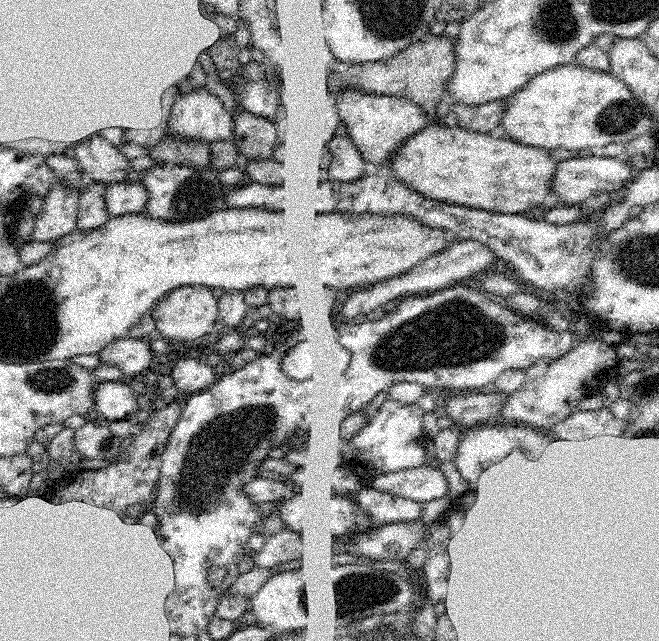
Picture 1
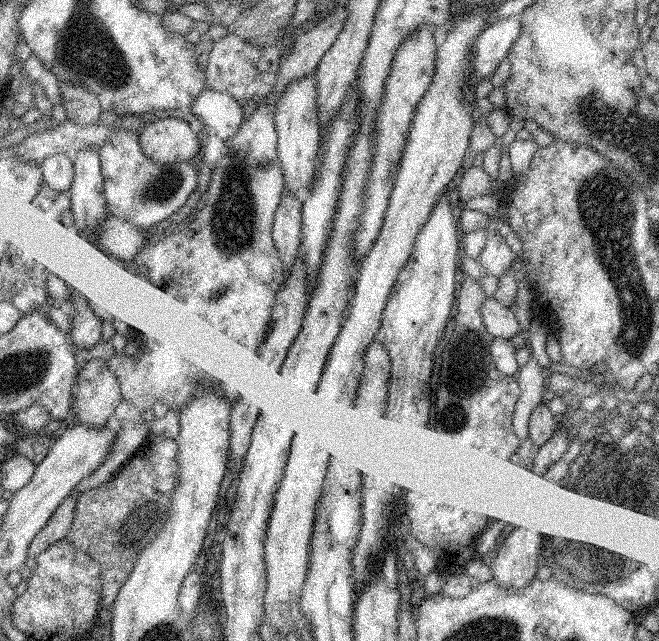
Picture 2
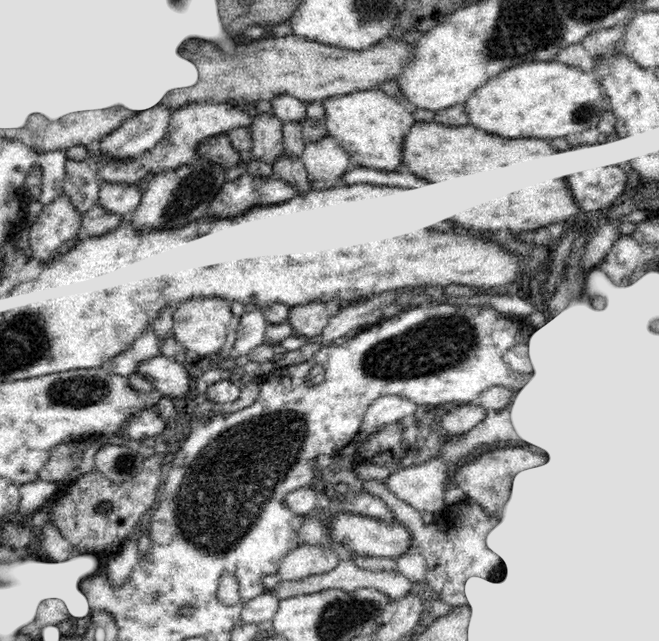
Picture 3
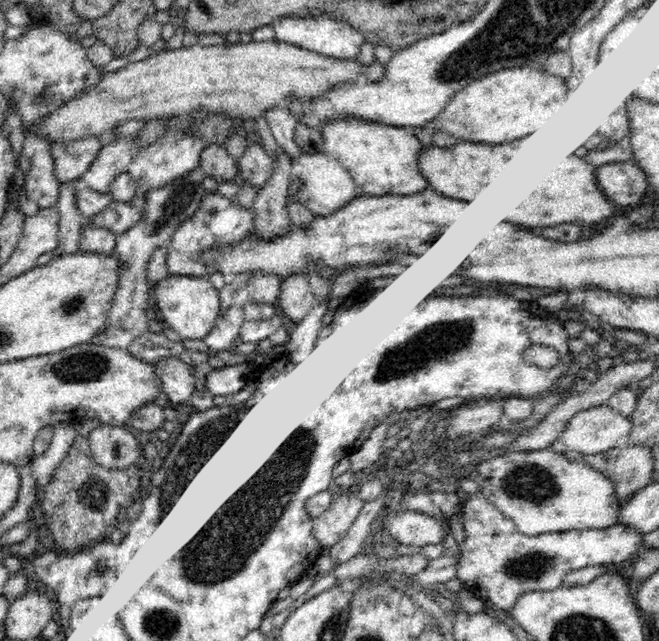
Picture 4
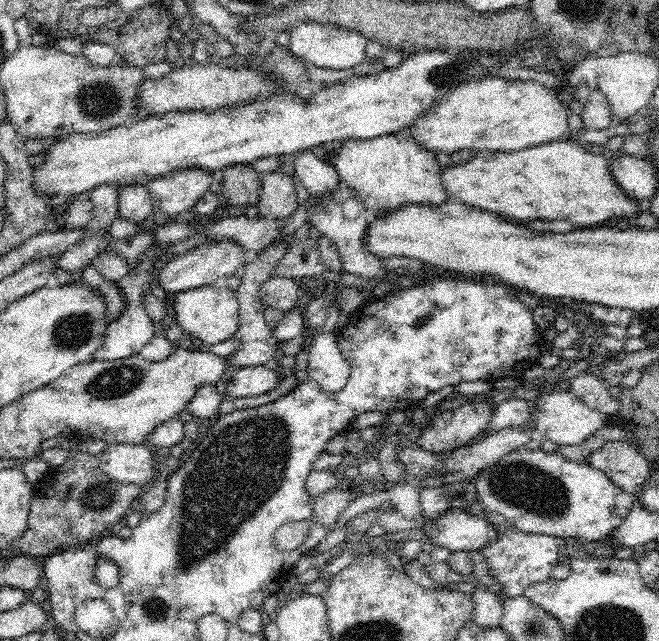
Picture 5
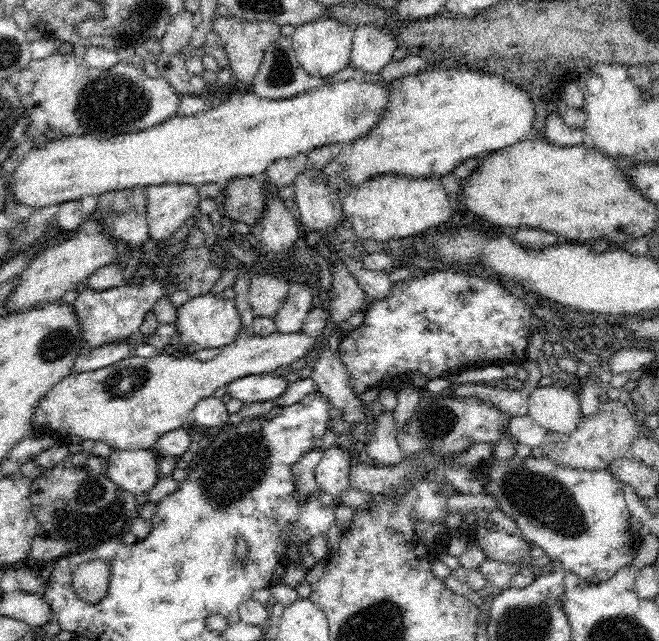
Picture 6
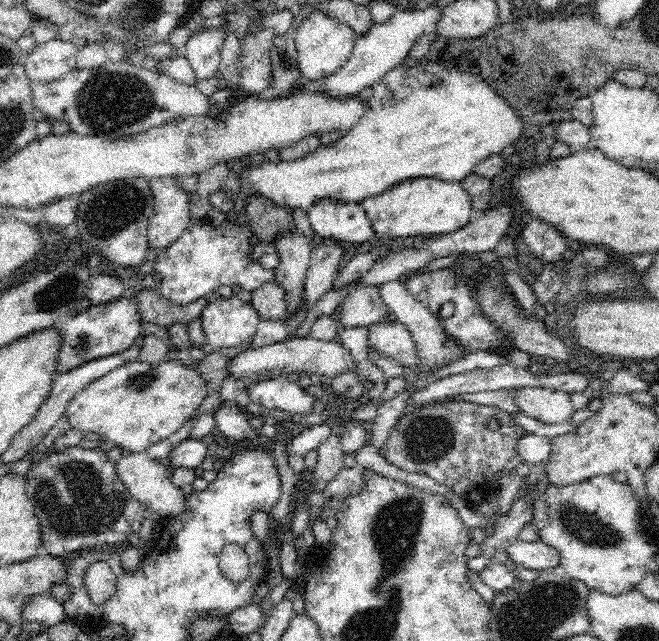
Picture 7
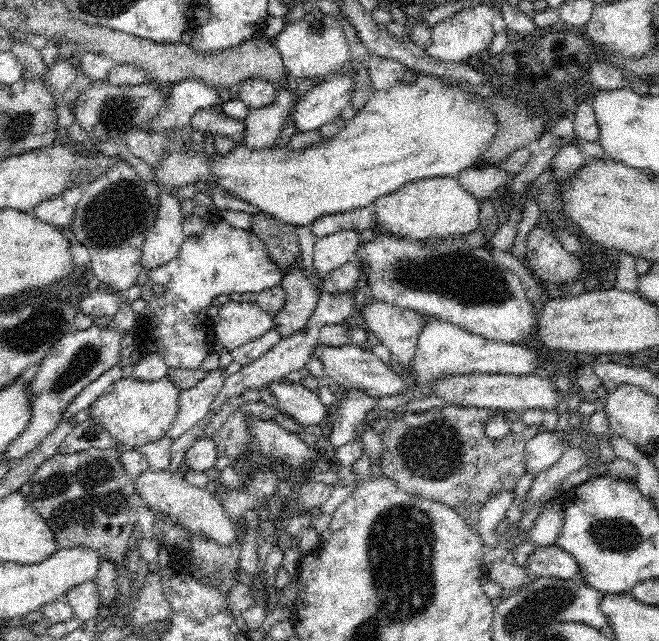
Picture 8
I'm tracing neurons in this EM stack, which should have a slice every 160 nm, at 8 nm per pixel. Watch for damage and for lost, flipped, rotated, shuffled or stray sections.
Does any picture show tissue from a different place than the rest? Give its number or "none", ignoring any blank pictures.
2

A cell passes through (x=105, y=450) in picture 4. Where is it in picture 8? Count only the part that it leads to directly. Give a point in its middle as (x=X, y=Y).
(x=165, y=493)

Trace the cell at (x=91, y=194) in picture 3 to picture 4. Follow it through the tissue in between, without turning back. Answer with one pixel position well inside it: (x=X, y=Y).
(x=71, y=221)

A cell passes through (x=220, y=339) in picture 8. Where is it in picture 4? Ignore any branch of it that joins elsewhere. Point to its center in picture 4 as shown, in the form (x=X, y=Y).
(x=190, y=308)

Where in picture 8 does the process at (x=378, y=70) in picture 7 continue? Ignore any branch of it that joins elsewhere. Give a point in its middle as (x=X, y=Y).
(x=321, y=106)

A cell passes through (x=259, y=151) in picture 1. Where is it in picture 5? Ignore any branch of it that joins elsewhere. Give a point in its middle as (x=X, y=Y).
(x=278, y=199)

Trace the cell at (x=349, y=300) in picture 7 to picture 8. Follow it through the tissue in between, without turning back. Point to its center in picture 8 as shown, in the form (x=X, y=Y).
(x=398, y=330)

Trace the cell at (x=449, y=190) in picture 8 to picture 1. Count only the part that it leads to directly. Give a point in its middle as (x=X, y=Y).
(x=379, y=126)

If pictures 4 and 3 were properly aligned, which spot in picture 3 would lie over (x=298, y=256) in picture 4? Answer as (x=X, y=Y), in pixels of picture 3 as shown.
(x=315, y=281)

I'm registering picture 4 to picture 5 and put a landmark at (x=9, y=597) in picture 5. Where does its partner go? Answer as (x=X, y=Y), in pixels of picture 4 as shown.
(x=6, y=600)

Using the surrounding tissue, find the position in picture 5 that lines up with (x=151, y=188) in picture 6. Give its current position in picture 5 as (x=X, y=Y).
(x=152, y=185)

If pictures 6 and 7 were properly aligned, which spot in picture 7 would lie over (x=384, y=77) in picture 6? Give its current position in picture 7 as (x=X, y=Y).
(x=390, y=77)

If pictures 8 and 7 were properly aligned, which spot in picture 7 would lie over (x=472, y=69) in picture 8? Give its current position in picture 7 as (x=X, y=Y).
(x=471, y=67)

